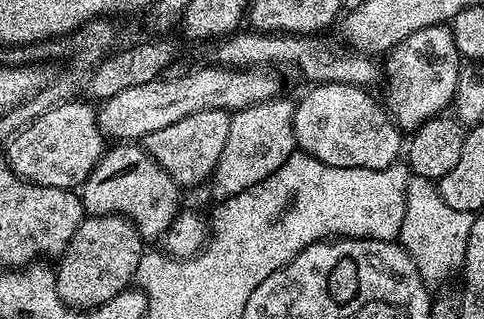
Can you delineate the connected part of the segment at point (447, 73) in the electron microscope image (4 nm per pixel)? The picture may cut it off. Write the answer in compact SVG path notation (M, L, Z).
M445 24L428 25L426 28L412 33L412 35L406 36L401 43L388 51L385 60L387 61L384 105L389 117L395 122L398 129L411 133L422 122L441 114L445 110L443 108L453 102L457 89L457 80L460 77L462 68L462 58L457 51L457 45L454 43L453 33L449 26Z

